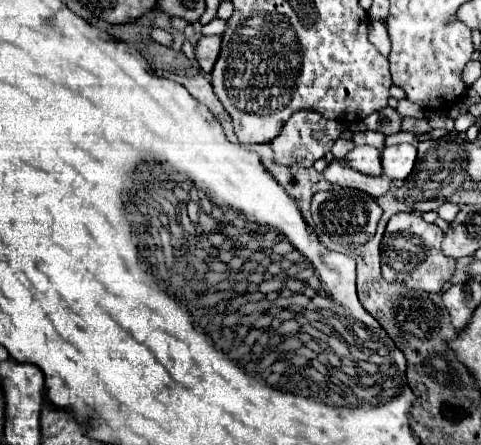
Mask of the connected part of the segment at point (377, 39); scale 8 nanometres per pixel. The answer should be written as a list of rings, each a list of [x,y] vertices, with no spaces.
[[[372,21],[368,25],[368,37],[370,37],[370,43],[382,53],[382,55],[390,55],[390,39],[388,39],[388,31],[386,31],[386,25],[380,23],[380,21]]]

